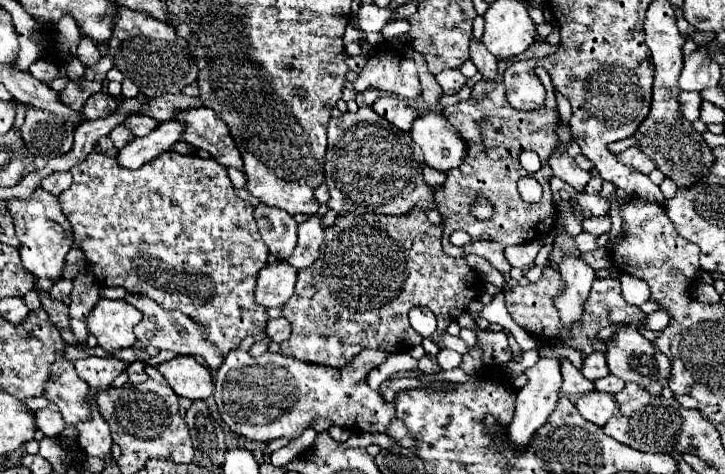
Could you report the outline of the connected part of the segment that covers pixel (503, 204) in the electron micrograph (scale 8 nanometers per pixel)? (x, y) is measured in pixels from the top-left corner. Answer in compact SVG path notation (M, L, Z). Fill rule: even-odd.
M501 60L499 62L499 70L497 76L493 80L479 80L473 86L473 94L469 100L459 102L455 106L447 106L443 110L443 116L455 126L455 130L461 134L465 146L467 146L467 154L465 154L465 162L447 172L447 180L441 186L441 190L433 192L435 204L443 216L443 250L449 256L467 256L467 254L477 254L483 256L485 260L489 260L499 272L509 272L511 264L507 262L503 250L507 246L519 246L525 242L533 242L539 238L545 238L551 228L555 226L555 204L553 204L553 192L549 188L549 180L553 176L547 160L551 156L551 152L557 146L557 124L551 124L551 112L543 108L535 110L535 112L519 112L515 110L507 98L503 98L503 70L509 66L509 60ZM527 146L527 150L533 150L539 154L541 158L541 170L531 174L527 170L521 168L519 164L519 154L523 152L523 148ZM523 176L533 176L535 180L539 180L539 184L543 186L543 198L539 204L529 204L519 196L517 190L517 180ZM475 194L483 194L487 196L487 200L491 200L495 204L495 218L489 218L485 222L473 218L469 214L469 204L471 198ZM453 230L465 230L467 234L473 236L473 242L463 246L463 248L455 248L449 244L449 234Z

